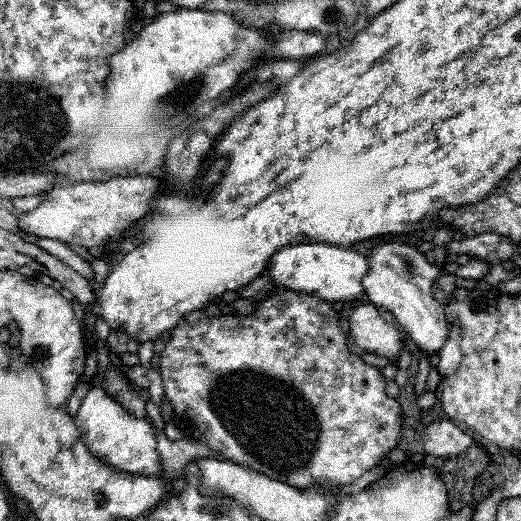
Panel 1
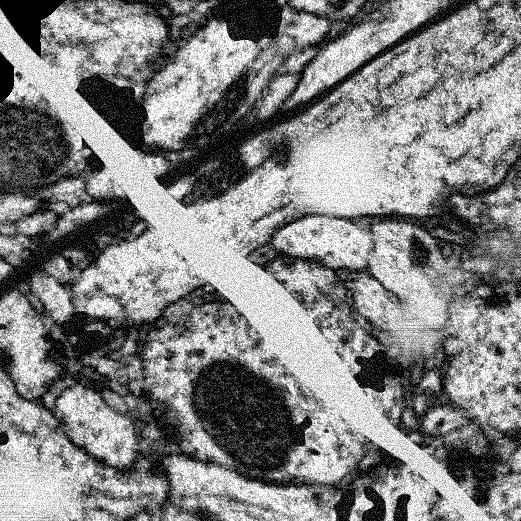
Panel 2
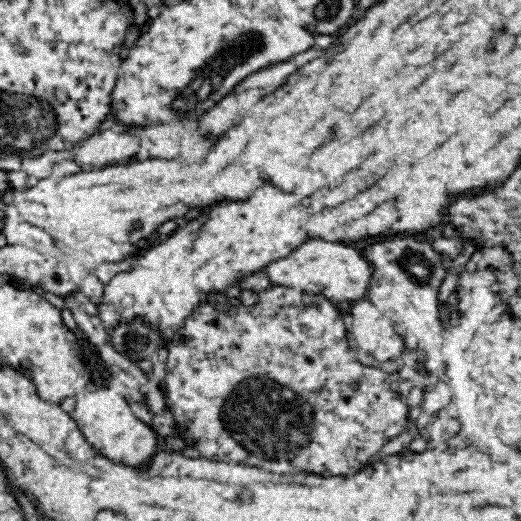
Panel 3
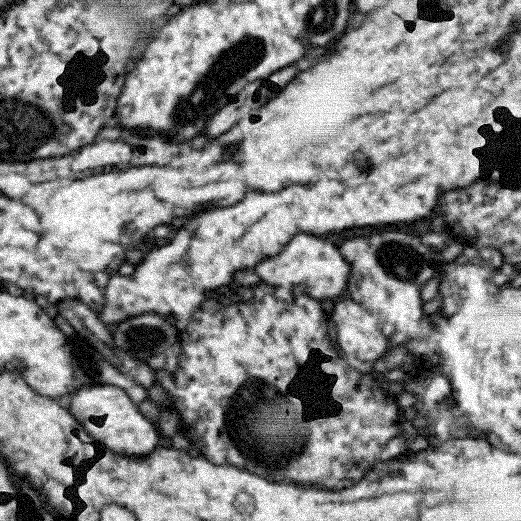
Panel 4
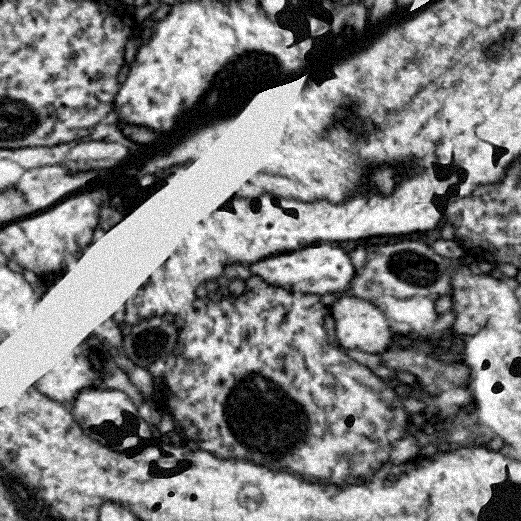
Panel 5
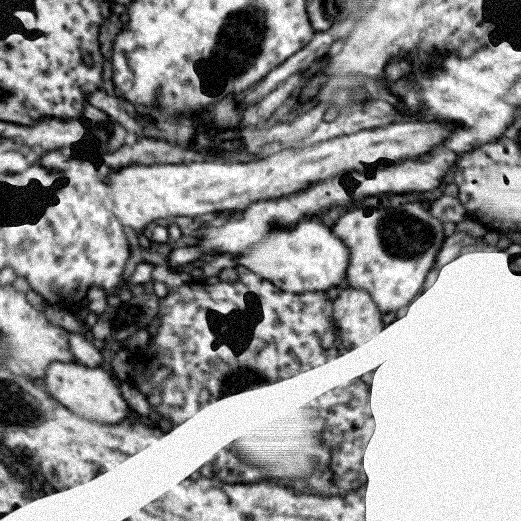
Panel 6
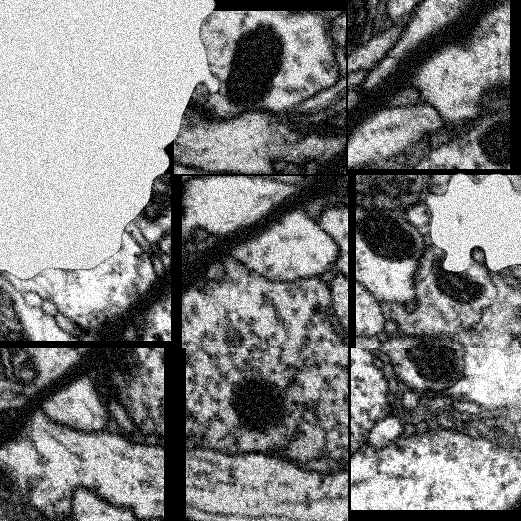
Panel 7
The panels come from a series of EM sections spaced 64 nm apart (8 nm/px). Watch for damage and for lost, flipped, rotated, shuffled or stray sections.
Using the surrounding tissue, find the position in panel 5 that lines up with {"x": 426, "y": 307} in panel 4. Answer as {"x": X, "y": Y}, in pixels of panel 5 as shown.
{"x": 447, "y": 316}

